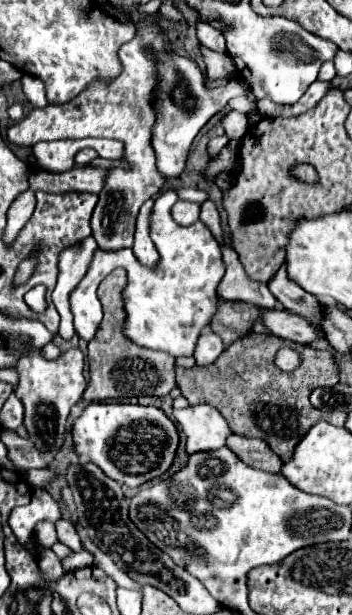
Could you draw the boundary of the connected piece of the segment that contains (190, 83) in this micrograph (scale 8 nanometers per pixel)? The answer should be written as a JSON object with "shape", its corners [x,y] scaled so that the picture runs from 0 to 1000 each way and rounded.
{"shape":[[[500,86],[472,89],[472,102],[455,115],[455,138],[443,151],[443,200],[432,207],[432,236],[443,246],[443,272],[472,291],[511,288],[523,278],[523,265],[540,246],[540,236],[563,213],[591,200],[591,193],[642,174],[659,158],[699,154],[705,138],[688,128],[653,128],[636,141],[585,141],[574,115],[534,93],[511,93]]]}

